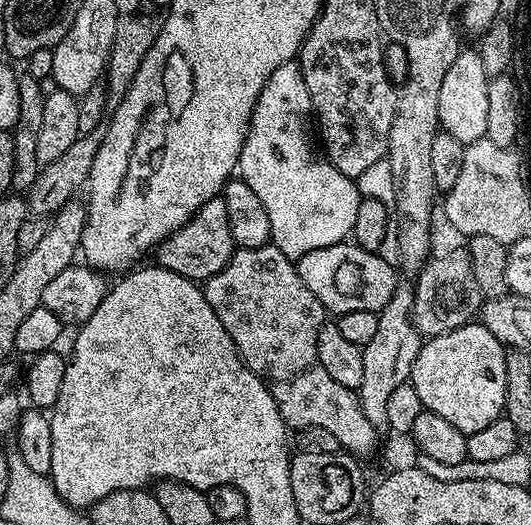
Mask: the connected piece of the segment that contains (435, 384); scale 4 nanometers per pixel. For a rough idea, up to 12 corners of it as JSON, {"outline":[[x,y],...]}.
{"outline":[[481,322],[420,347],[409,383],[465,435],[504,415],[505,346]]}

